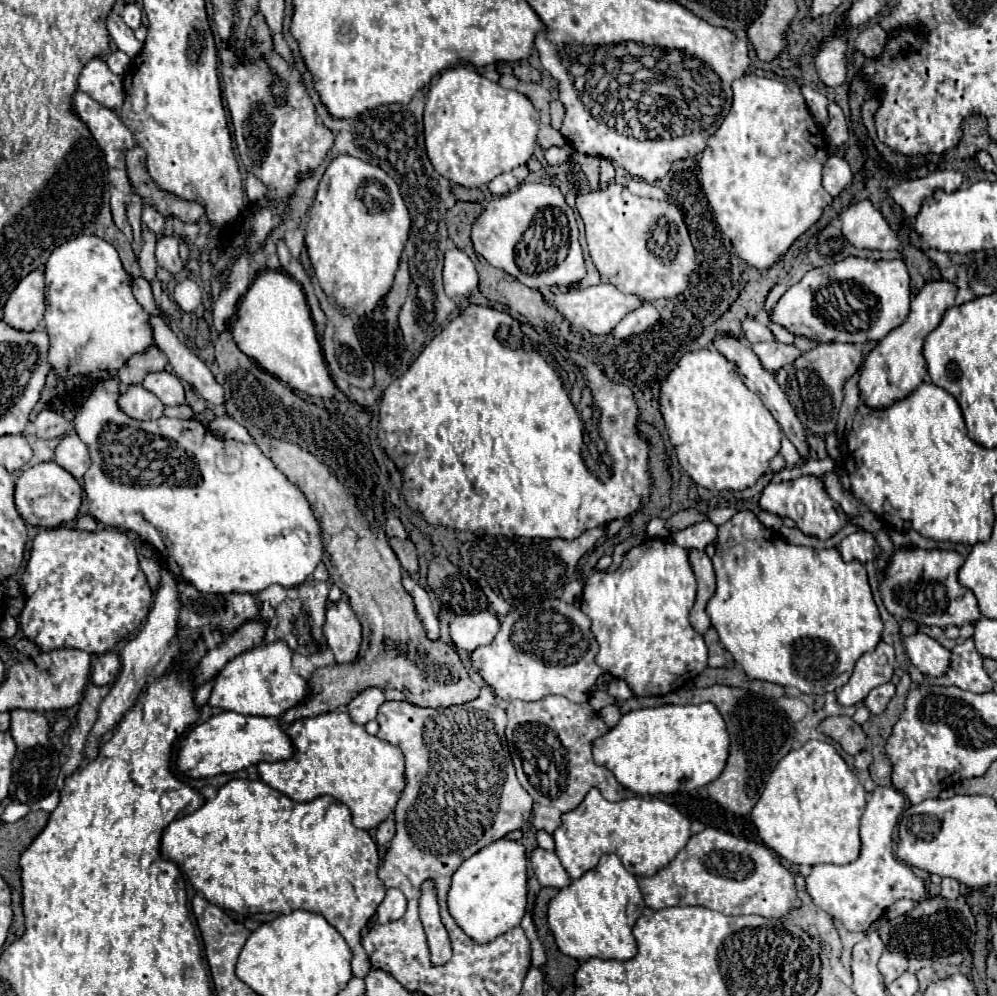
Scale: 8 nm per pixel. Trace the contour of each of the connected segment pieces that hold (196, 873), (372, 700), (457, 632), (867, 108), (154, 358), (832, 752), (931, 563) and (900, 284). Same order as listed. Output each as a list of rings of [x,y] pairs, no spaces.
[[[231,780],[199,810],[173,820],[163,832],[161,846],[163,858],[175,860],[193,888],[203,892],[203,896],[209,902],[215,902],[215,906],[233,910],[241,916],[271,912],[291,914],[293,910],[323,914],[353,950],[353,976],[365,978],[371,970],[369,958],[359,946],[359,932],[377,912],[387,888],[377,876],[379,854],[375,842],[365,830],[351,824],[349,808],[333,796],[319,796],[313,802],[295,802],[261,780]]]
[[[371,688],[371,690],[365,690],[363,694],[359,694],[359,696],[347,706],[347,710],[349,710],[353,722],[357,722],[357,724],[367,724],[367,722],[375,720],[377,710],[379,710],[379,706],[381,706],[383,702],[385,702],[383,690]]]
[[[493,612],[453,615],[449,620],[449,636],[457,650],[473,652],[479,646],[489,644],[499,630],[499,620]]]
[[[867,100],[867,102],[863,102],[863,106],[861,106],[861,118],[869,137],[877,138],[878,140],[873,118],[873,112],[877,110],[877,106],[879,106],[879,100]]]
[[[149,346],[145,352],[133,354],[121,368],[119,368],[119,380],[125,386],[141,384],[143,378],[151,372],[161,372],[167,366],[167,356],[157,348]]]
[[[819,740],[791,750],[771,772],[751,820],[767,848],[791,864],[849,864],[859,858],[859,824],[865,810],[865,788],[837,750]]]
[[[897,550],[879,582],[887,612],[895,618],[913,618],[921,624],[939,628],[949,624],[959,628],[973,624],[981,614],[973,592],[957,582],[957,572],[963,562],[965,558],[961,554],[947,550]]]
[[[845,258],[837,264],[821,266],[803,276],[801,282],[791,286],[771,310],[771,322],[779,324],[795,336],[805,336],[815,342],[849,342],[861,344],[869,340],[881,340],[895,326],[903,324],[909,314],[909,272],[903,260],[865,260],[865,258]]]

